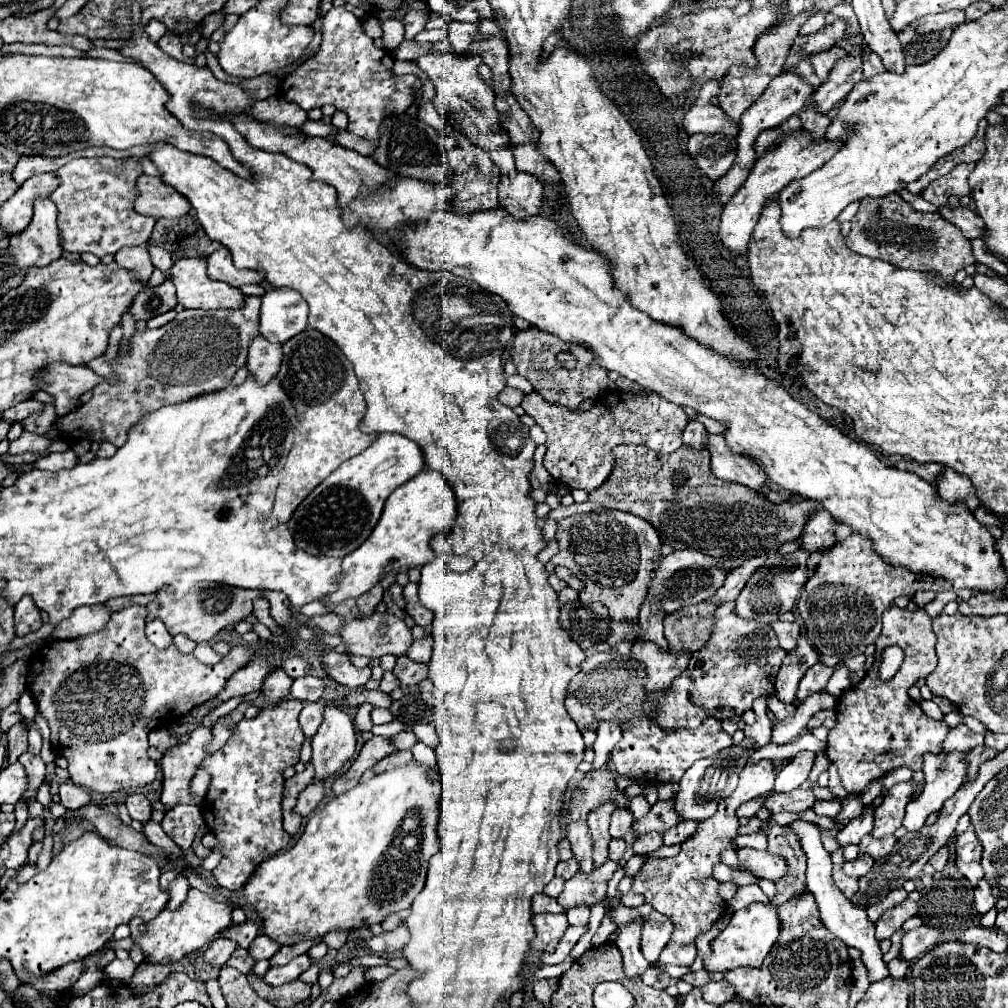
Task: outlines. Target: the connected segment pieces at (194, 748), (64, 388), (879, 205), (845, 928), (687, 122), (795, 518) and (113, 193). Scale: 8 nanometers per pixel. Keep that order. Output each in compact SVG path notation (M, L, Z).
M200 725L190 735L190 739L186 743L174 747L170 753L166 753L162 757L164 783L162 783L160 801L164 803L166 811L172 809L178 803L200 805L200 797L190 793L190 781L192 781L198 765L206 757L204 745L210 739L212 739L212 729Z
M64 363L46 367L40 373L40 379L46 383L44 391L54 397L58 417L64 417L64 413L76 409L80 405L80 395L104 381L88 367L72 367Z
M890 193L880 201L860 201L858 213L852 217L852 229L846 235L846 245L870 259L888 261L900 269L936 271L944 281L954 281L956 271L976 263L972 243L958 227L940 217L938 213L918 213L898 193Z
M794 821L792 829L798 833L798 837L802 841L802 849L806 853L806 857L808 857L808 869L806 869L808 885L806 887L814 895L814 899L818 903L822 923L826 925L828 931L832 931L836 937L840 937L846 945L856 947L860 951L860 959L862 959L862 963L868 969L870 983L886 979L888 977L888 969L886 969L886 963L882 961L882 951L880 951L880 945L878 945L878 941L874 937L874 923L868 919L866 909L856 909L846 899L846 895L836 889L836 885L832 881L832 875L830 875L832 873L832 859L830 859L830 853L826 853L824 847L822 847L820 829L816 825L812 825L812 823L806 823L806 821Z
M704 87L700 89L690 111L684 115L684 129L688 135L722 133L722 135L736 137L736 133L738 133L738 125L732 125L732 121L728 121L728 117L724 117L724 111L720 107L716 107L712 101L704 99Z
M620 445L614 449L614 455L616 465L610 479L596 491L592 491L586 503L570 507L570 515L580 513L580 507L582 513L606 507L620 509L646 519L656 529L662 543L674 549L696 549L712 557L736 557L738 561L776 553L782 543L794 541L802 535L810 513L822 509L820 503L812 499L804 499L800 503L772 503L764 493L752 491L740 483L722 481L710 471L710 453L696 453L686 445L682 445L682 449L674 453L656 453L642 445Z
M138 157L128 159L72 159L58 169L62 179L60 187L50 195L50 201L58 207L58 229L60 245L66 251L84 253L90 251L98 257L116 253L128 245L144 245L150 239L156 219L144 217L134 211L136 179L142 167Z

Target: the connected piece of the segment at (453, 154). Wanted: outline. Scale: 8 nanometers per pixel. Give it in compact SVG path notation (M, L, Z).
M446 127L442 135L444 135L442 145L450 153L448 159L450 159L450 165L454 167L450 185L454 189L458 189L456 197L452 199L452 209L472 213L472 211L480 211L480 209L500 207L500 203L496 201L496 185L500 181L500 173L498 173L496 165L492 163L492 159L488 157L488 153L484 153L480 147L472 145L466 137L462 137L460 131L454 131L450 127Z

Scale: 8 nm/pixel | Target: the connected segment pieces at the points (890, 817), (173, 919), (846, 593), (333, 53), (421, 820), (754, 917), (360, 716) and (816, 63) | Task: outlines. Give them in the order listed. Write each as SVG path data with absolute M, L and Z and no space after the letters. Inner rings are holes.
M896 783L884 797L884 801L874 809L874 829L870 831L872 837L886 837L894 835L894 829L902 825L904 807L914 791L916 783Z
M190 889L186 901L176 909L168 911L164 909L158 917L152 921L140 921L140 917L134 917L128 927L130 927L130 937L136 945L140 945L146 961L154 965L166 965L166 963L176 963L182 957L208 947L216 935L232 925L232 907L228 903L216 903L210 901L210 897L198 889Z
M854 533L844 541L838 541L830 551L826 551L810 577L808 585L804 587L804 593L800 593L798 599L798 613L806 627L806 637L820 649L824 655L836 655L836 657L854 657L864 653L864 649L876 641L882 629L882 613L894 605L894 599L900 595L914 595L916 591L938 591L938 589L950 589L950 583L944 579L936 579L922 573L912 573L908 569L898 569L890 561L882 559L874 549L868 537L862 533Z
M334 7L324 17L324 43L320 45L320 51L284 79L282 95L284 99L298 103L304 111L332 103L336 109L348 113L350 133L362 139L378 139L382 121L388 115L404 113L422 87L416 75L394 75L390 59L390 53L374 47L354 13L344 7Z
M418 763L380 773L348 793L330 799L322 811L308 817L304 833L292 849L272 855L254 869L244 885L244 897L258 913L258 919L262 919L264 935L280 945L294 945L298 941L324 937L330 931L354 931L382 923L390 913L412 905L424 887L428 861L438 851L440 787L426 777L426 769L428 767ZM406 817L418 819L416 831L404 833L402 823Z
M752 903L746 909L740 909L732 915L730 925L718 933L712 939L712 955L706 957L704 961L704 969L706 971L730 971L734 967L760 967L764 957L770 953L772 945L776 943L778 935L780 935L780 919L778 919L778 909L772 907L770 903L760 905L760 903Z
M364 703L358 707L358 713L354 717L354 725L358 727L358 731L370 731L372 729L372 719L370 719L370 713L372 713L372 705L370 703Z
M832 47L828 51L820 51L820 53L812 53L810 55L810 61L812 61L812 67L816 71L816 75L820 77L820 81L824 83L832 71L832 67L836 65L838 59L844 59L848 57L848 53L842 49L842 47Z

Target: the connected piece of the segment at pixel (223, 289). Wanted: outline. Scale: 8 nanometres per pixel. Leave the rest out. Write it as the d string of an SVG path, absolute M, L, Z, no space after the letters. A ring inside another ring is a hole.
M180 259L172 267L172 283L176 285L178 303L186 309L240 309L244 293L208 277L206 259Z

